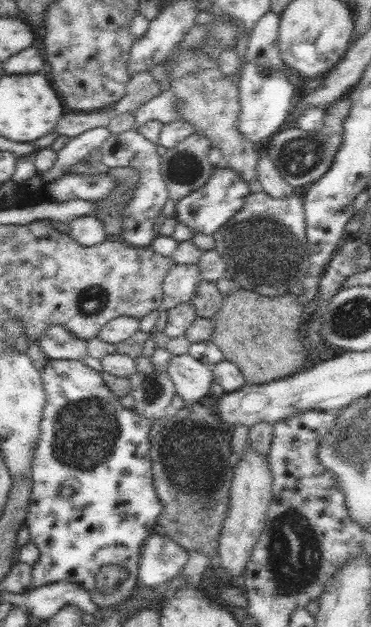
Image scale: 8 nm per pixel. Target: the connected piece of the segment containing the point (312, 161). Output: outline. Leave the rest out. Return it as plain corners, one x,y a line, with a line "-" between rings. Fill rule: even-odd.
344,93
339,100
336,100
327,109
324,120
324,127
321,130
306,132
297,126
282,128
273,135
273,139
268,145
269,157
273,167
277,169
279,175
285,183
289,183
296,191
304,190
319,178
322,178
335,162
337,151
343,140
343,123
351,106
350,93

